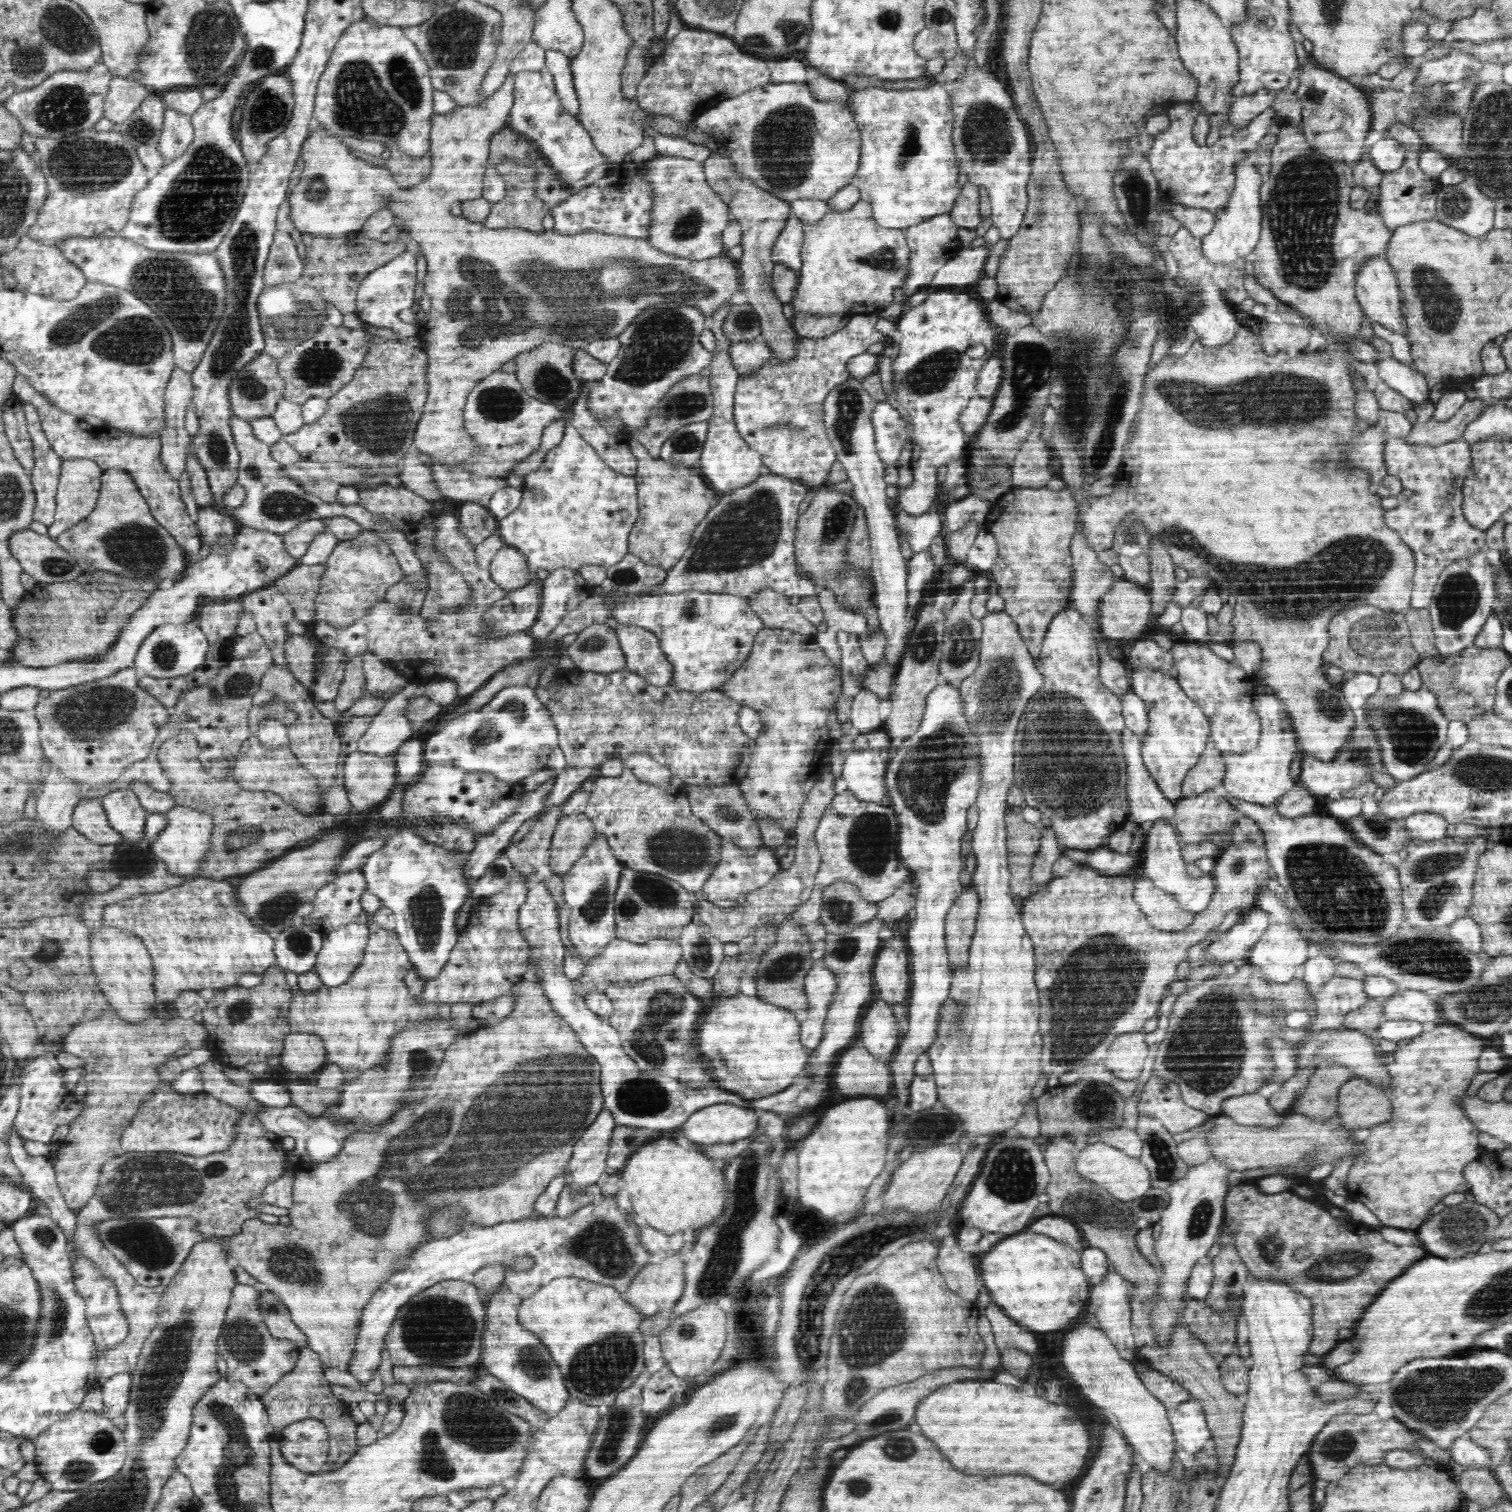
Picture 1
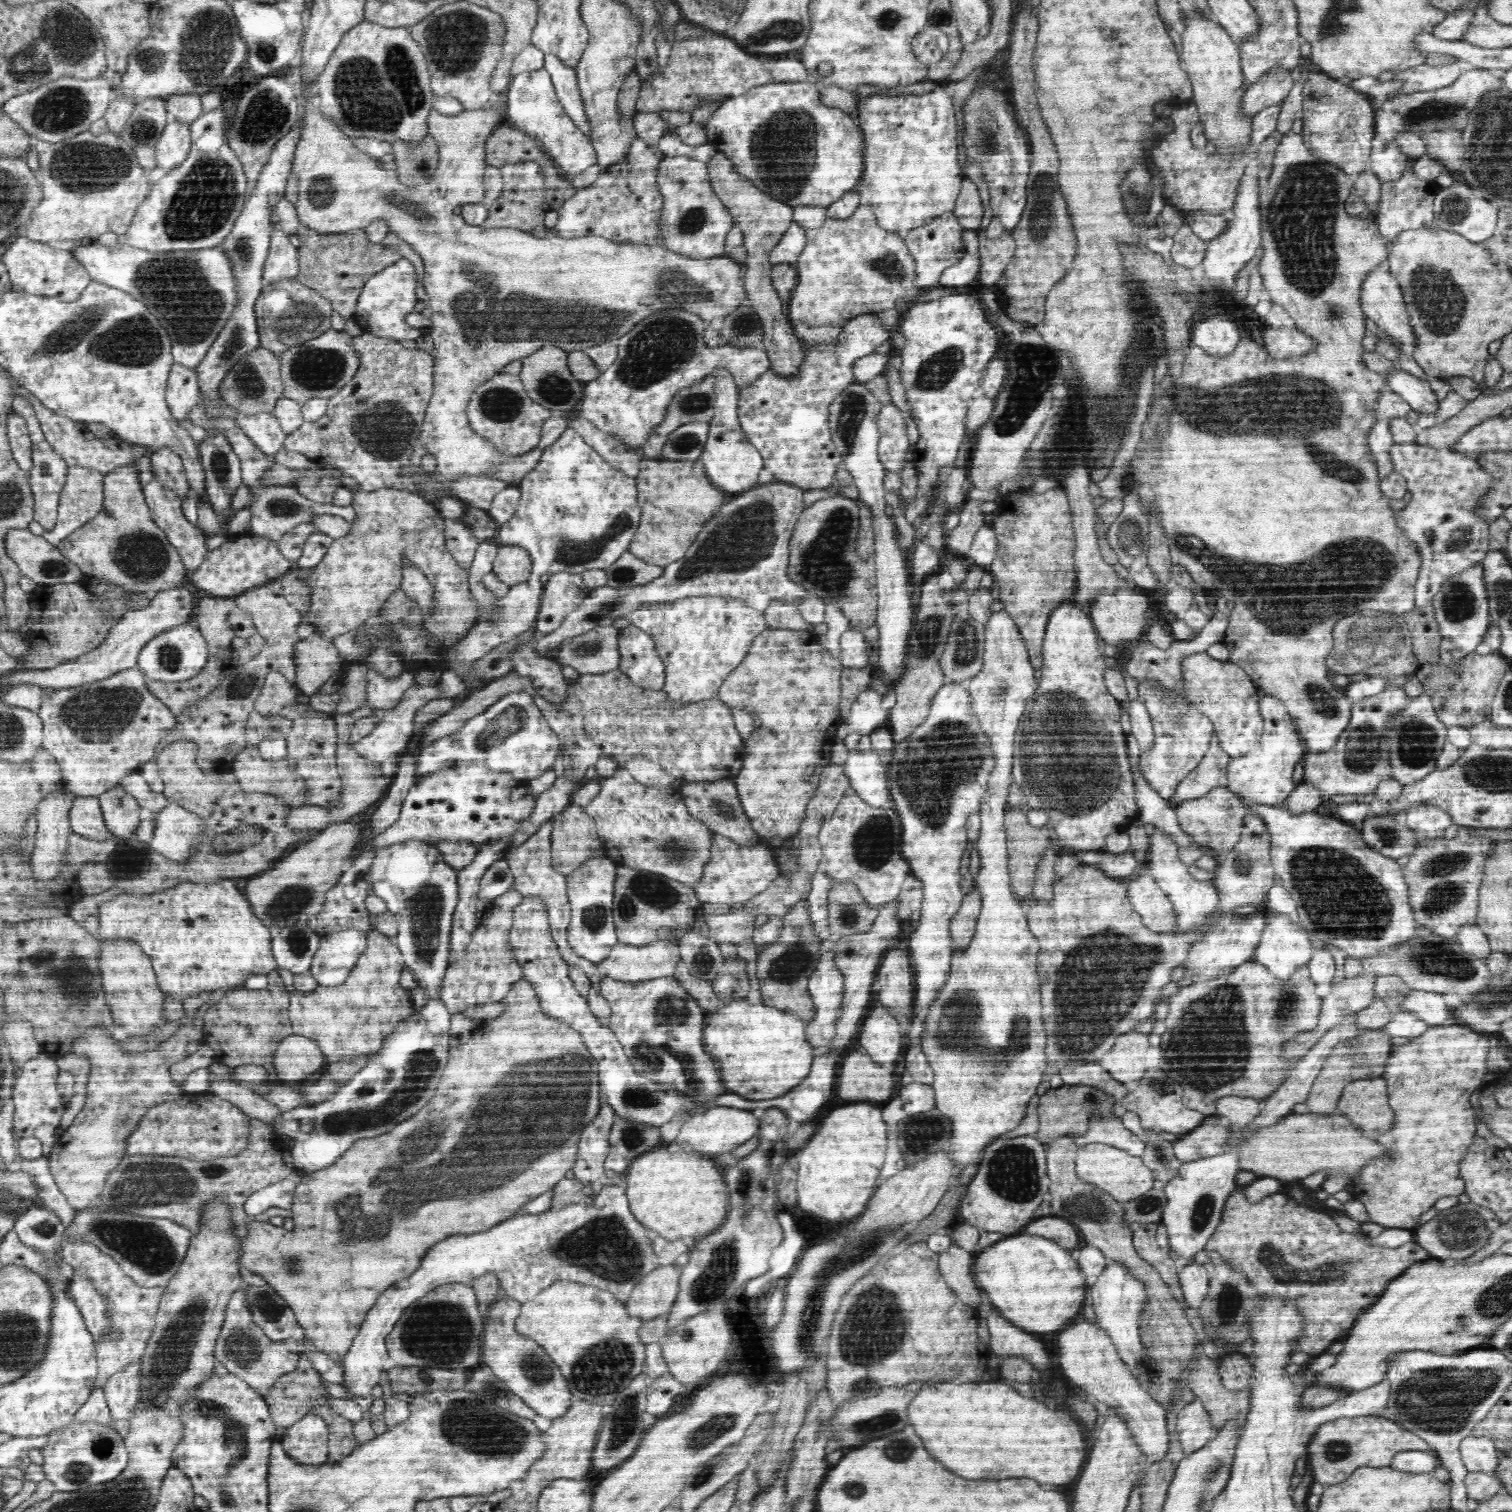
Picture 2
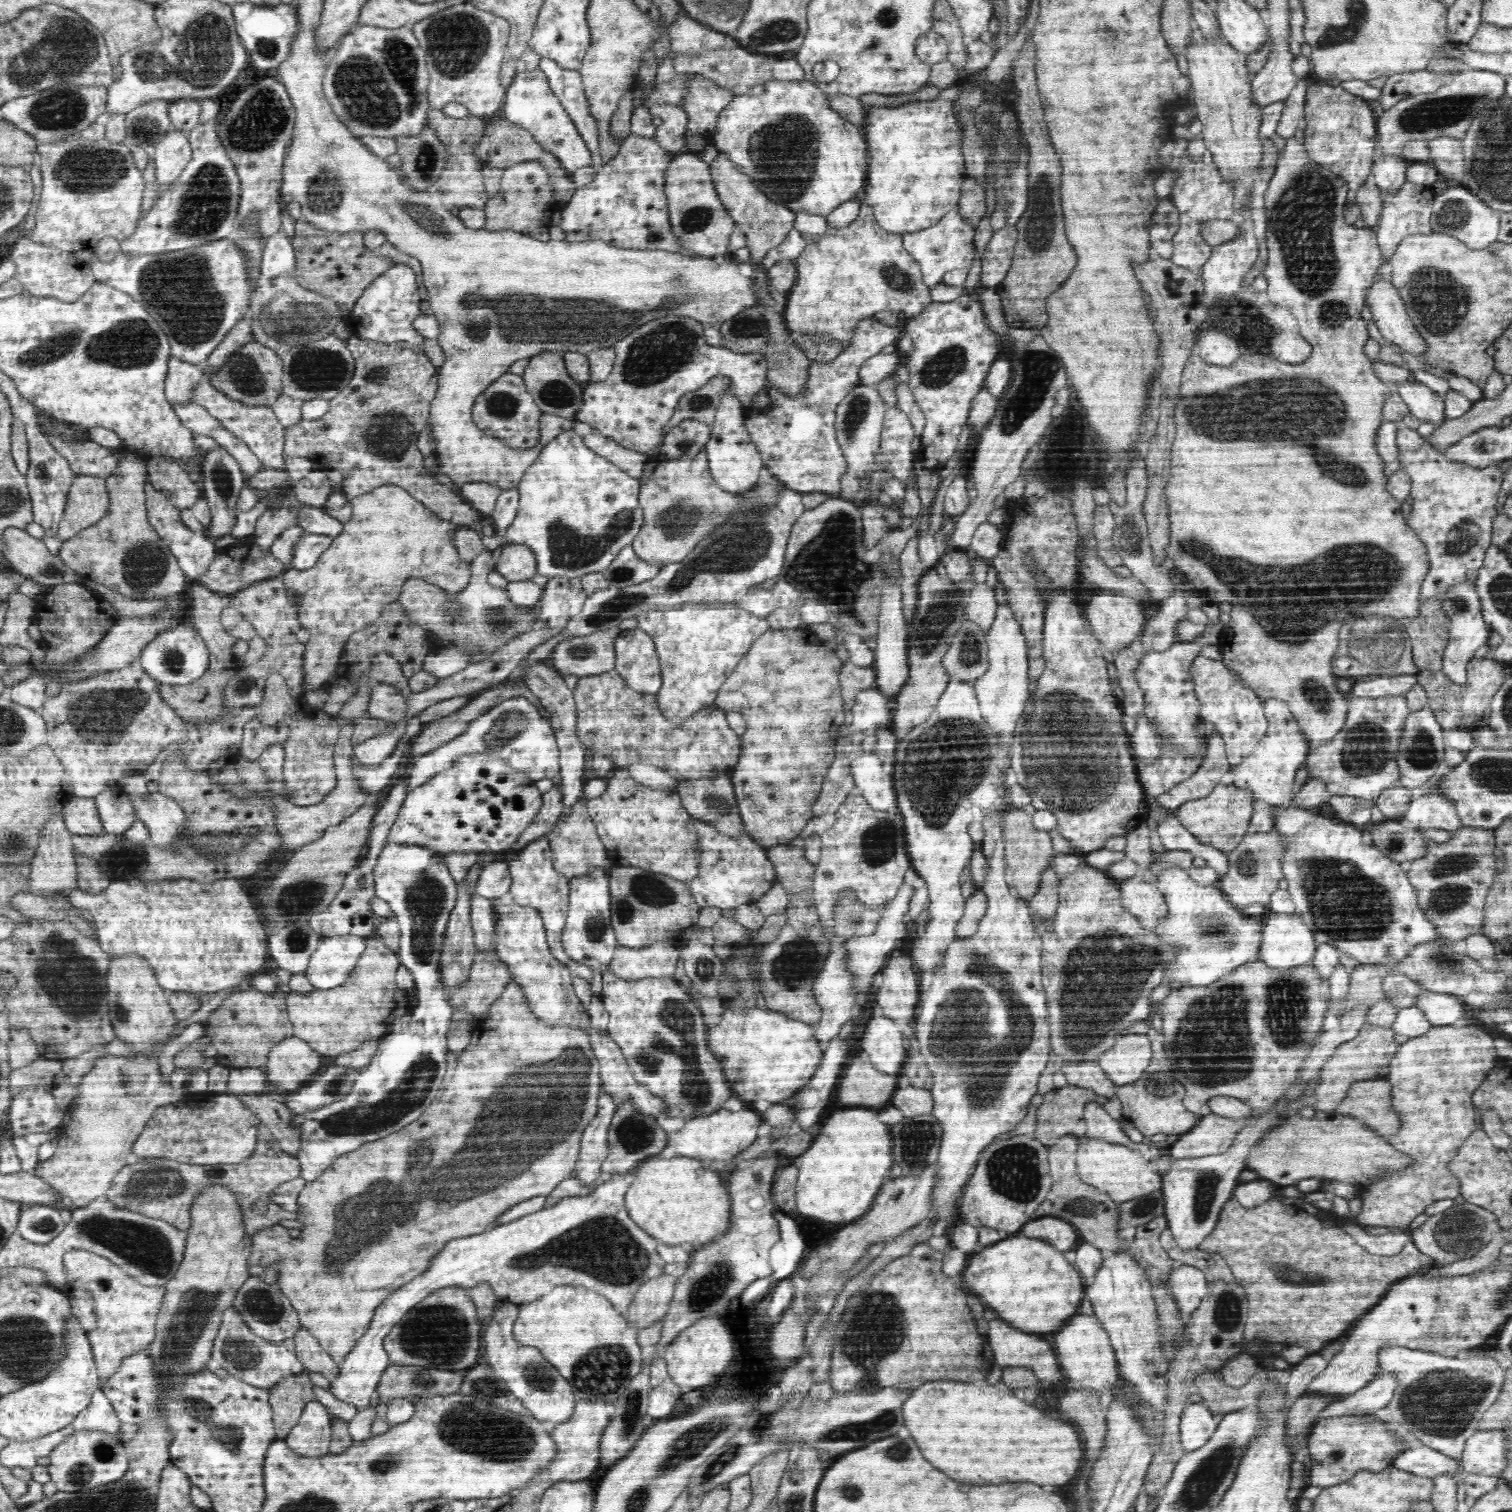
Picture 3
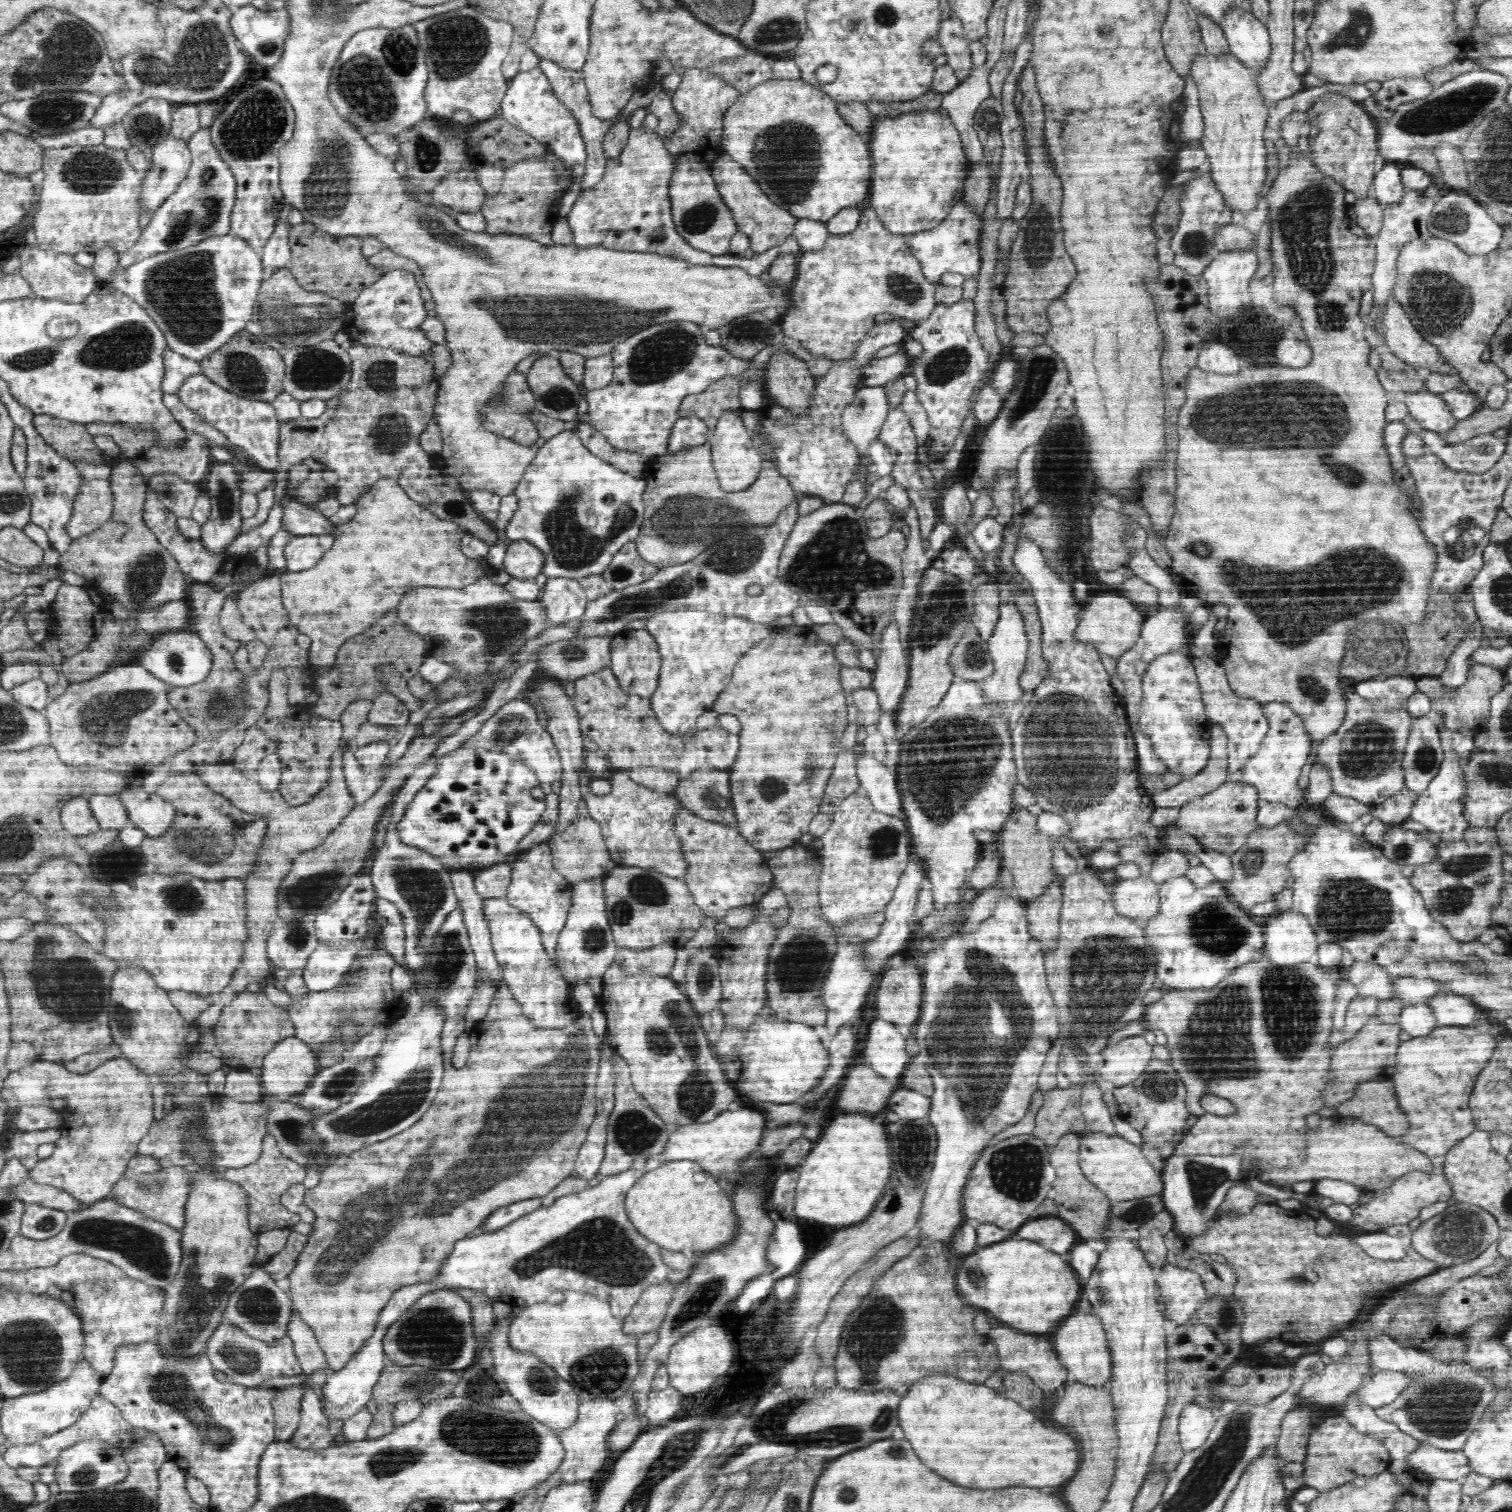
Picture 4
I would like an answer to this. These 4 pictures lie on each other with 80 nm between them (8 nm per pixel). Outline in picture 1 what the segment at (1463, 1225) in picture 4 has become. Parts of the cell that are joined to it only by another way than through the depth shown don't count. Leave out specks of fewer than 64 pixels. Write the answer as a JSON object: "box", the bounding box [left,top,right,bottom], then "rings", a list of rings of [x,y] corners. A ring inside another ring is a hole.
{"box":[1416,1201,1501,1258],"rings":[[[1464,1201],[1454,1206],[1445,1207],[1441,1212],[1432,1215],[1430,1219],[1416,1230],[1421,1246],[1428,1254],[1440,1258],[1462,1258],[1467,1254],[1478,1252],[1482,1244],[1494,1238],[1495,1228],[1501,1218],[1490,1208],[1476,1201]]]}

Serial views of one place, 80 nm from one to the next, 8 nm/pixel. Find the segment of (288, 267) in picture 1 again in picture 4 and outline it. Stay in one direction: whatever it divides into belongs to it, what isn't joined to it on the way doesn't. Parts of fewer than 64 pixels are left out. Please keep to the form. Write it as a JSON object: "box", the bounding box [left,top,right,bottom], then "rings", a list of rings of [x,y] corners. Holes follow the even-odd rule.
{"box":[261,220,291,279],"rings":[[[278,220],[274,232],[261,250],[261,268],[264,269],[264,279],[280,269],[288,267],[291,260],[291,246],[289,245],[288,224]]]}

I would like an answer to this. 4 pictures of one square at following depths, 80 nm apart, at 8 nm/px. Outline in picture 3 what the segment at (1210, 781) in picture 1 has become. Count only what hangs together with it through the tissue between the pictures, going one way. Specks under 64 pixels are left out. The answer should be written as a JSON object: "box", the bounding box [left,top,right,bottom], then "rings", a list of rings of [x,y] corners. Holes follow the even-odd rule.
{"box":[1156,730,1230,810],"rings":[[[1216,730],[1207,740],[1207,748],[1202,764],[1185,782],[1156,797],[1162,808],[1176,810],[1185,802],[1206,798],[1220,785],[1224,774],[1230,772],[1225,742]]]}

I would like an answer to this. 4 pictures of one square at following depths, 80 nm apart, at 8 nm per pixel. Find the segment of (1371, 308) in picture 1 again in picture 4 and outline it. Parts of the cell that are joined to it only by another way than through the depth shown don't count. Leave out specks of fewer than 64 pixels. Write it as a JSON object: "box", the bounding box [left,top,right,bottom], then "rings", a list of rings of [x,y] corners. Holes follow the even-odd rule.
{"box":[1380,298,1447,374],"rings":[[[1388,298],[1381,310],[1380,322],[1381,328],[1384,329],[1385,349],[1403,360],[1410,368],[1426,368],[1434,374],[1447,371],[1447,364],[1444,364],[1444,360],[1440,360],[1440,356],[1437,356],[1436,347],[1422,338],[1422,335],[1411,323],[1411,318],[1405,313],[1403,304],[1396,302],[1394,298]]]}

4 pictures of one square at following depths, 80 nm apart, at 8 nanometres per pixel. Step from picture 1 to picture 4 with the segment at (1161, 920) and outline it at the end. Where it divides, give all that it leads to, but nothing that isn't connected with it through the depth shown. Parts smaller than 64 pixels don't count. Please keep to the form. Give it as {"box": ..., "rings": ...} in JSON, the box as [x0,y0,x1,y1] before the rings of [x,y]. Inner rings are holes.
{"box":[1116,874,1159,920],"rings":[[[1140,874],[1136,880],[1120,880],[1116,882],[1116,906],[1124,916],[1148,920],[1159,911],[1159,888],[1148,874]]]}

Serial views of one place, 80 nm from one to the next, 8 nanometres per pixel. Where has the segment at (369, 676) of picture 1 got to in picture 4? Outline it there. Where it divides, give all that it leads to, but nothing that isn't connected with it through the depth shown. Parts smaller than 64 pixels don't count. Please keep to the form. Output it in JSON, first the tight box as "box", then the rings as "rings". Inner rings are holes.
{"box":[367,691,410,729],"rings":[[[382,691],[373,700],[367,721],[395,729],[398,726],[405,726],[409,718],[410,712],[406,709],[404,703],[392,693]]]}

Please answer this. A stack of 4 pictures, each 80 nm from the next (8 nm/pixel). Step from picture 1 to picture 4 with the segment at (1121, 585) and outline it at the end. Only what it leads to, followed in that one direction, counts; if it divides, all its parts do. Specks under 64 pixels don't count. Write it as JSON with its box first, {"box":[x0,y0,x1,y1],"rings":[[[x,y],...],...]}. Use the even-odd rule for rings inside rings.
{"box":[1073,592,1146,658],"rings":[[[1104,592],[1094,596],[1084,608],[1084,616],[1080,615],[1080,617],[1080,622],[1073,633],[1074,641],[1086,645],[1095,644],[1099,654],[1106,654],[1112,658],[1118,658],[1136,645],[1143,622],[1146,620],[1134,607],[1133,601],[1122,598],[1118,592],[1116,594]]]}

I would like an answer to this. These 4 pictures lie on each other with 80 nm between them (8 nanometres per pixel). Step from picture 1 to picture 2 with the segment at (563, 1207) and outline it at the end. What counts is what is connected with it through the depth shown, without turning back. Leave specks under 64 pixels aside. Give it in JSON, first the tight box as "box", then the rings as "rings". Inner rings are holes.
{"box":[550,1176,603,1209],"rings":[[[571,1176],[564,1177],[553,1188],[550,1209],[559,1209],[569,1204],[591,1202],[592,1197],[596,1196],[602,1187],[603,1185],[599,1180],[582,1184]]]}

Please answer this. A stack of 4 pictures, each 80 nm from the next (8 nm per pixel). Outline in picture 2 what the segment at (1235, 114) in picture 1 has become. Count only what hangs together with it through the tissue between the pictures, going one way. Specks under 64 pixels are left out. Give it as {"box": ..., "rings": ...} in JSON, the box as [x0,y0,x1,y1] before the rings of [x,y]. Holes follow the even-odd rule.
{"box":[1241,69,1294,117],"rings":[[[1272,69],[1262,81],[1245,90],[1241,102],[1241,116],[1252,117],[1272,105],[1280,105],[1294,87],[1294,80],[1287,70]]]}

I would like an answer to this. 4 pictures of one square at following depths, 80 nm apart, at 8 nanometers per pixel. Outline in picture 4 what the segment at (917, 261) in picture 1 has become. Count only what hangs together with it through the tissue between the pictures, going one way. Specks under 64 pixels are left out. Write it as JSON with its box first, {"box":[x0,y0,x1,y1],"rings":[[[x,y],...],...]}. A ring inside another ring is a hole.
{"box":[905,201,982,284],"rings":[[[964,201],[955,204],[950,214],[930,230],[905,235],[905,244],[908,245],[912,256],[920,261],[924,276],[928,281],[939,284],[944,273],[953,272],[964,278],[976,278],[980,274],[980,230],[982,230],[981,215],[970,209]]]}

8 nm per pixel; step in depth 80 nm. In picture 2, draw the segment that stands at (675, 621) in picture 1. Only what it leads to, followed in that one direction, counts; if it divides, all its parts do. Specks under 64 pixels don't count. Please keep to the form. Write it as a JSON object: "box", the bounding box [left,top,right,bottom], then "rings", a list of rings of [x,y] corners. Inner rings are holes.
{"box":[625,595,769,703],"rings":[[[690,595],[688,598],[672,601],[642,603],[641,606],[628,611],[625,617],[630,619],[632,625],[648,632],[652,637],[665,668],[665,683],[662,689],[666,690],[670,699],[684,703],[700,702],[701,699],[716,695],[727,676],[748,654],[752,640],[769,628],[763,612],[759,613],[739,598],[719,595]]]}

